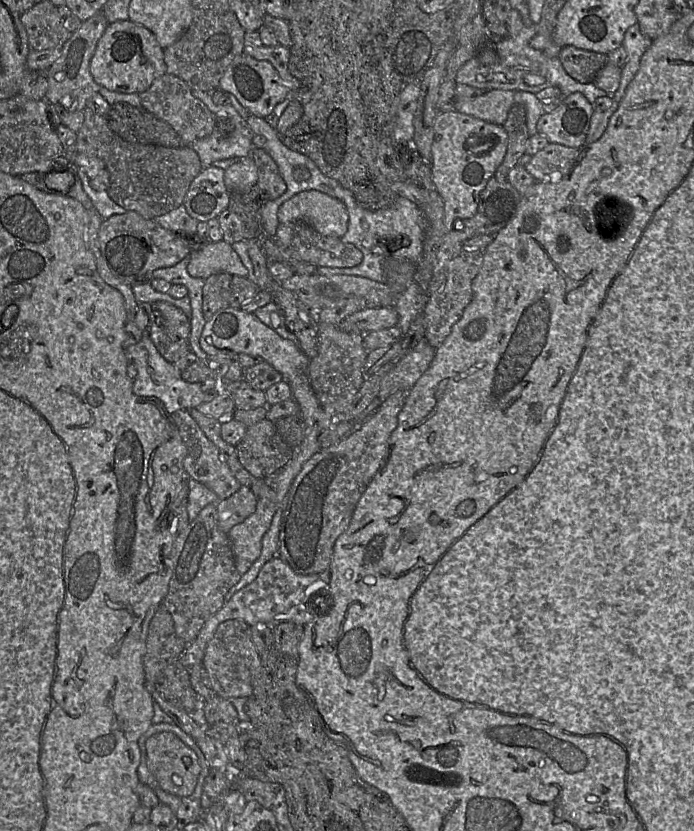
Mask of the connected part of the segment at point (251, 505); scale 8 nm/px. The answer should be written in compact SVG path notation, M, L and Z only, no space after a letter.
M244 485L230 497L216 503L219 528L226 534L256 511L257 499L252 490Z

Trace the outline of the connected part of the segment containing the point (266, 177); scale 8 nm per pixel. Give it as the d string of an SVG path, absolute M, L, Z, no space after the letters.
M254 147L250 154L257 167L257 186L265 194L267 201L285 193L287 185L278 166L264 148Z

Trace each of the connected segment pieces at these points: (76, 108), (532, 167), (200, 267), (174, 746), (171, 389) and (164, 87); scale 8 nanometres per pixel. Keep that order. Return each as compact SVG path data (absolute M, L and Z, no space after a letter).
M98 12L93 17L81 23L80 27L69 35L61 48L58 59L45 72L48 89L45 100L52 105L61 105L70 112L81 112L87 108L87 101L99 93L99 85L90 73L90 61L109 23L104 14Z
M549 142L524 167L536 181L552 179L572 167L579 156L579 149Z
M193 240L190 241L190 249L187 271L193 277L207 279L222 272L248 277L248 270L239 255L224 240Z
M175 734L151 735L145 751L147 767L163 791L178 797L194 792L201 771L198 758Z
M147 333L138 343L127 347L125 351L129 363L134 364L137 369L137 376L133 380L133 391L138 396L158 399L169 415L177 410L197 408L203 403L201 383L184 381L181 378L181 371L161 356Z
M164 74L139 94L142 107L160 120L167 122L180 136L185 145L210 136L216 126L216 116L207 106L194 97L191 88L179 77Z

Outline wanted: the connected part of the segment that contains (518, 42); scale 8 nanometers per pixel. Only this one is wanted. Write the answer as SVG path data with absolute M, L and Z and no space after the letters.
M511 10L506 24L508 28L507 36L494 44L498 55L497 62L493 65L485 66L479 62L477 57L473 57L458 70L456 74L458 84L483 90L503 89L526 91L534 94L545 88L558 87L564 97L574 92L580 92L591 104L594 104L597 98L607 95L594 82L580 83L570 77L558 57L548 57L542 50L532 48L530 41L537 34L536 25L526 26L517 10Z

